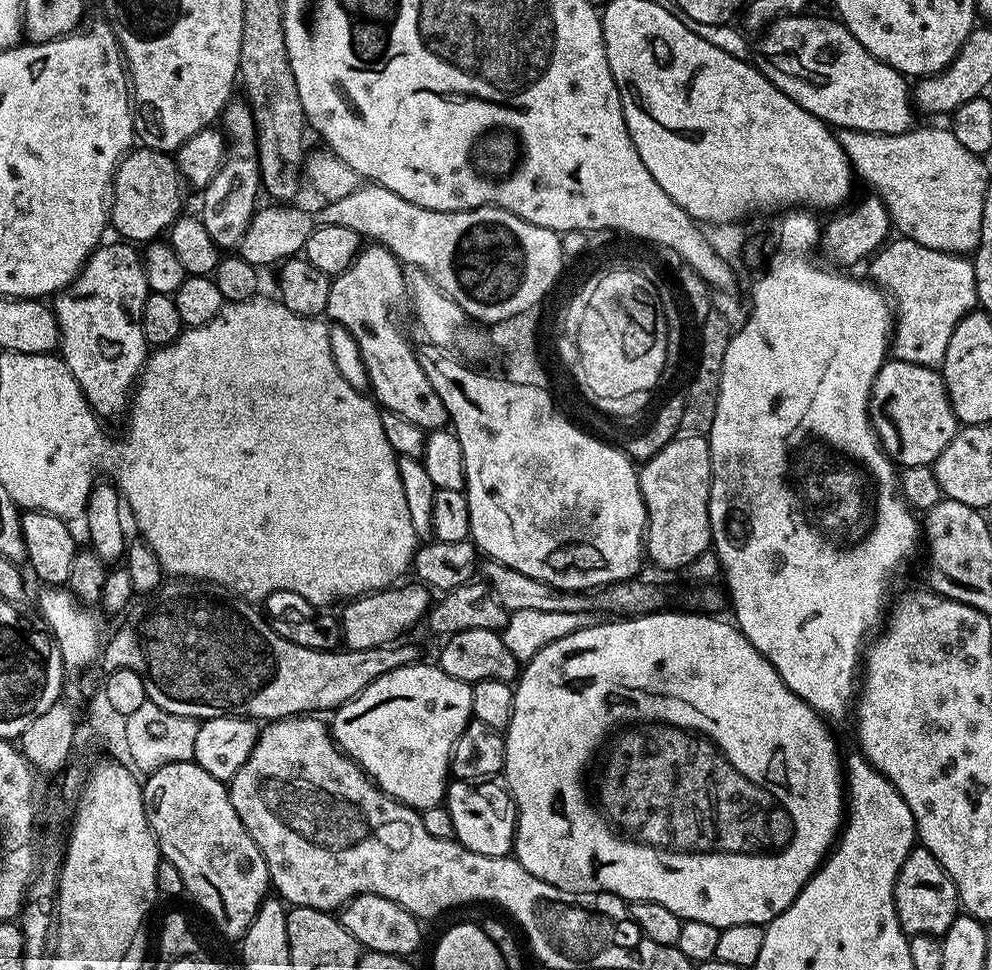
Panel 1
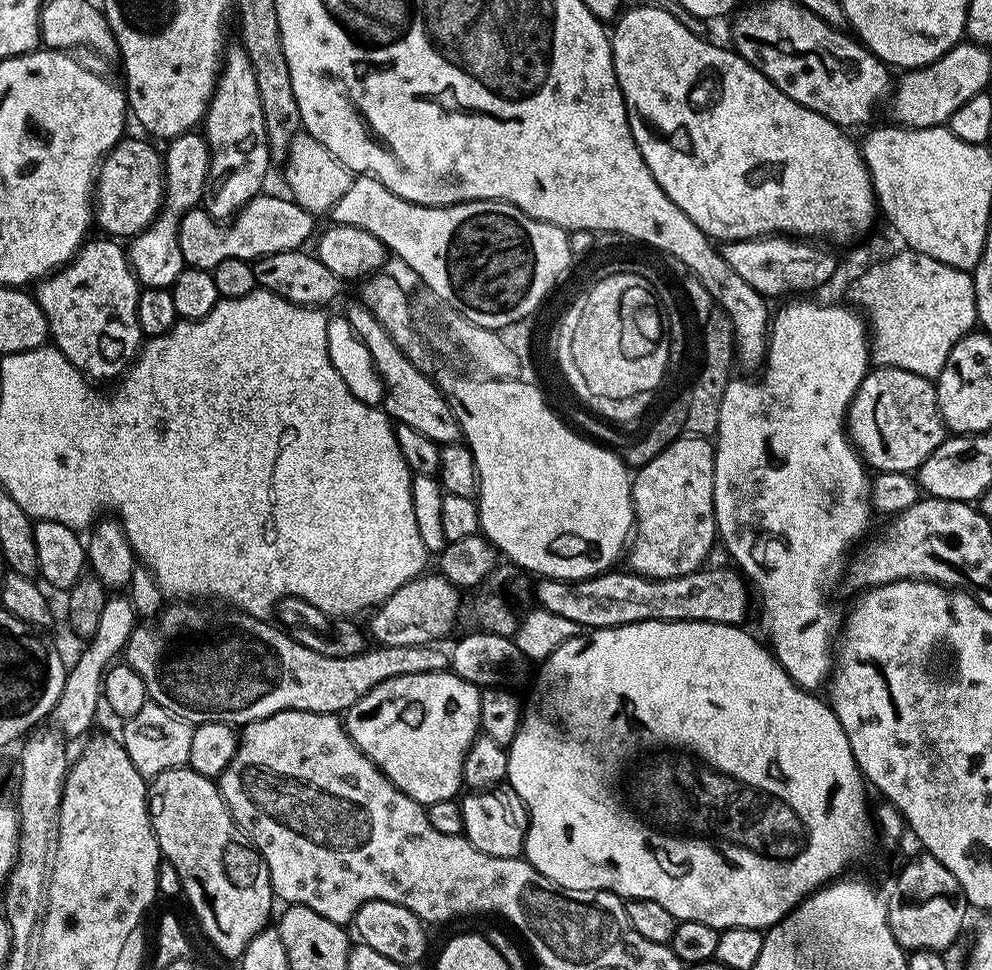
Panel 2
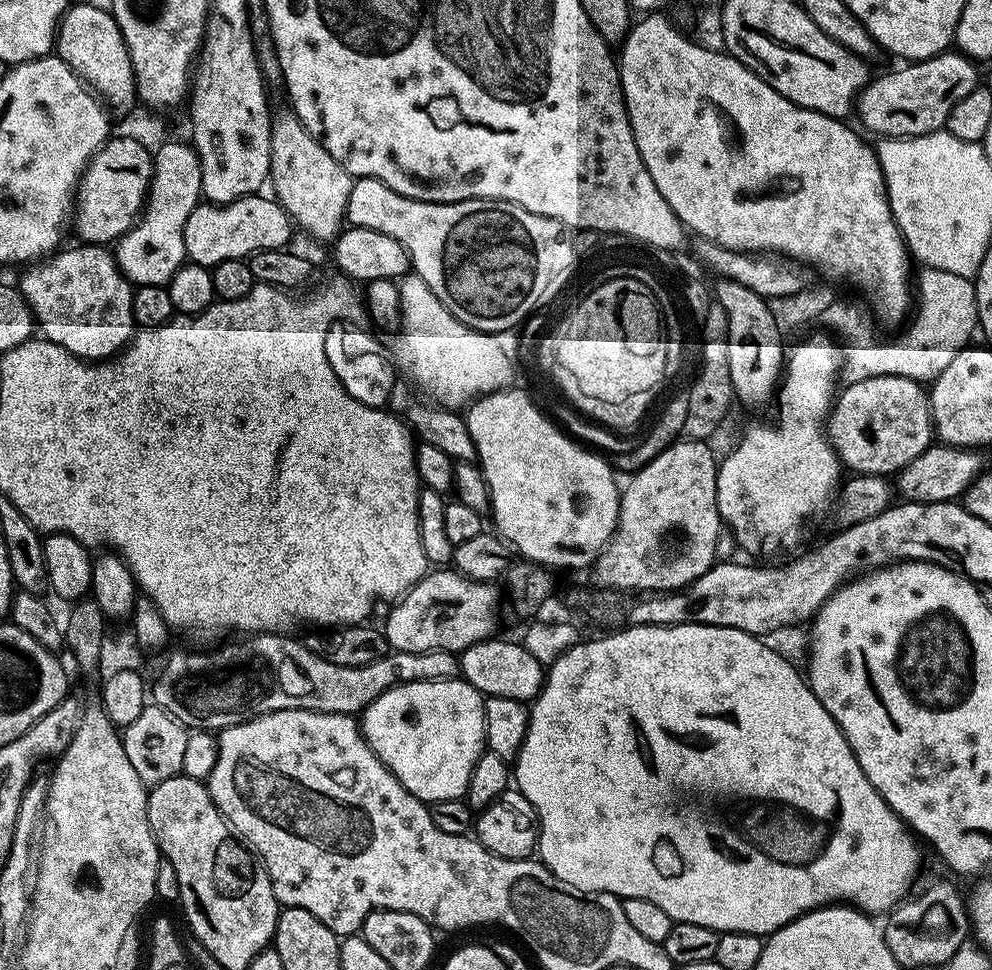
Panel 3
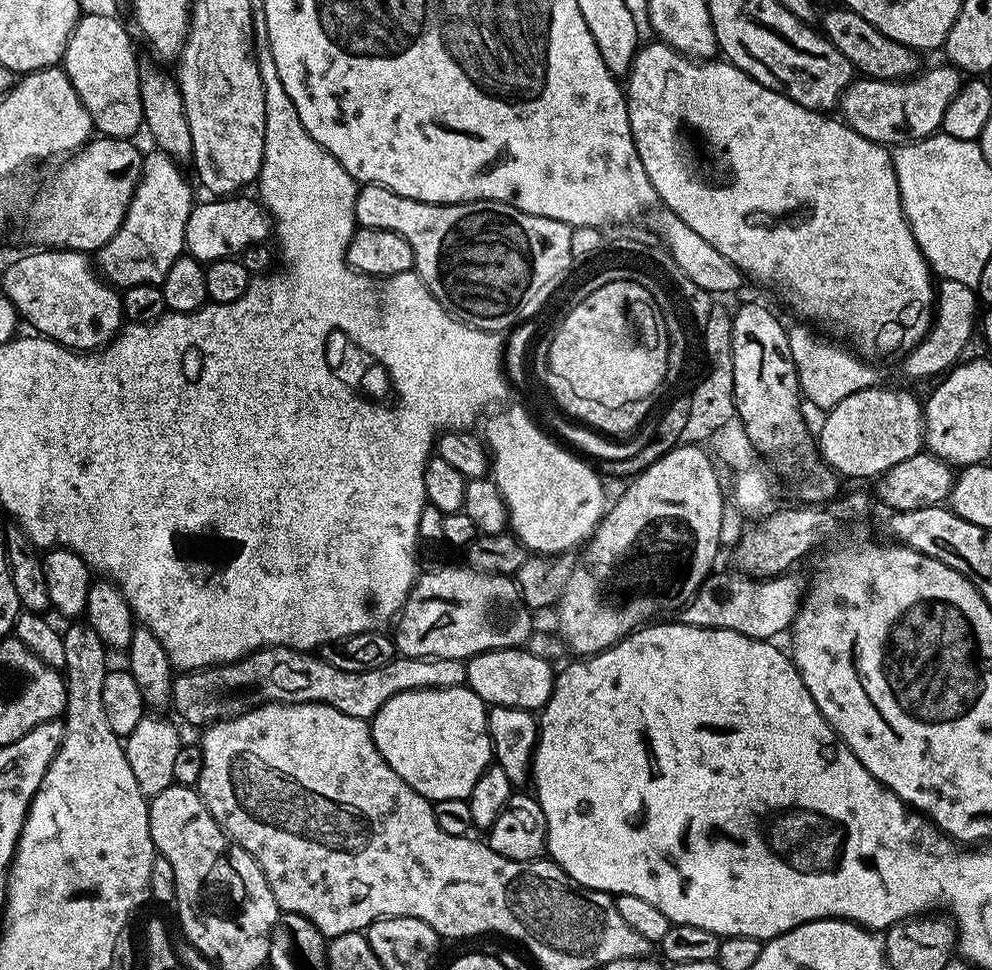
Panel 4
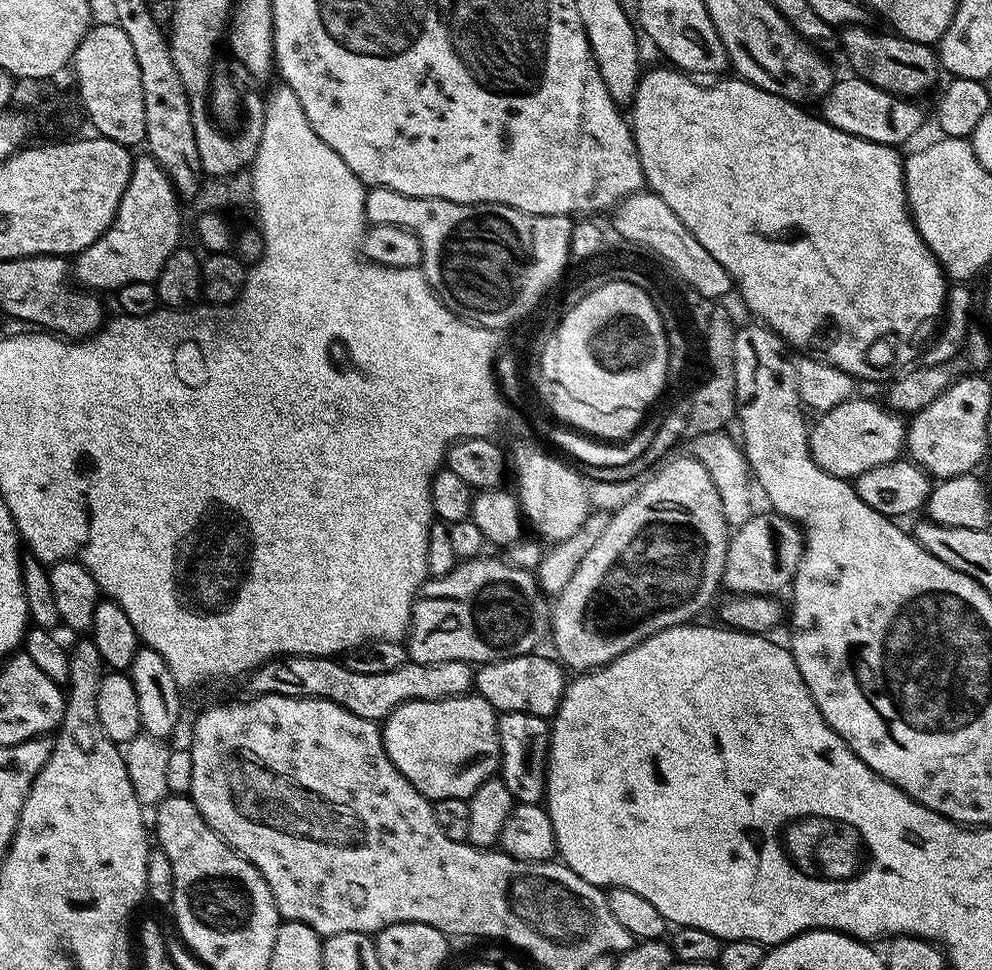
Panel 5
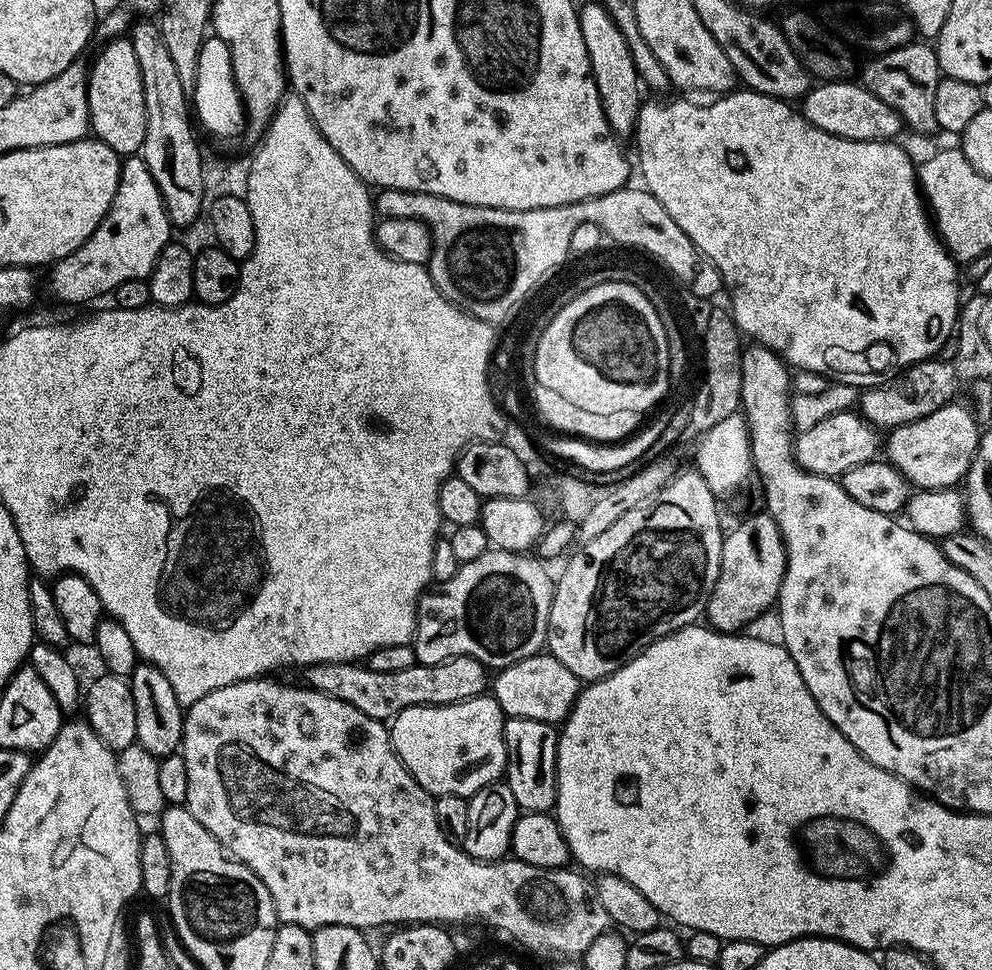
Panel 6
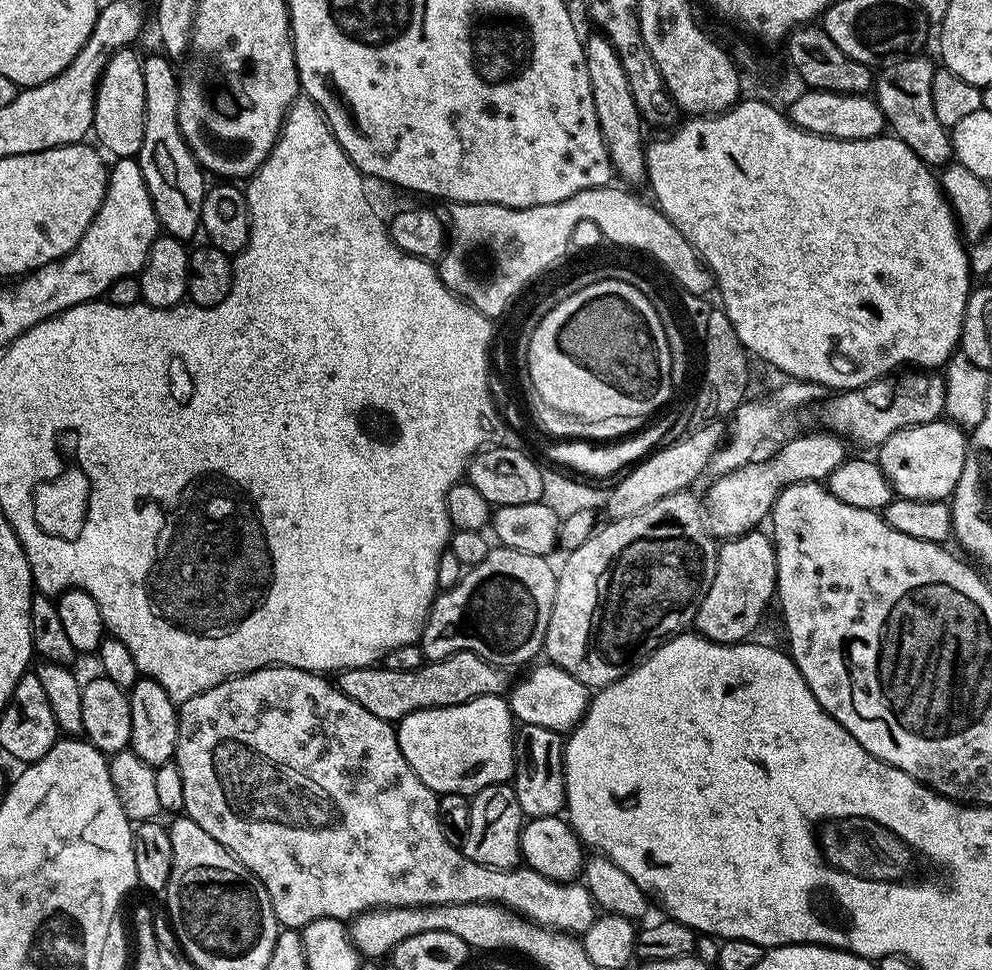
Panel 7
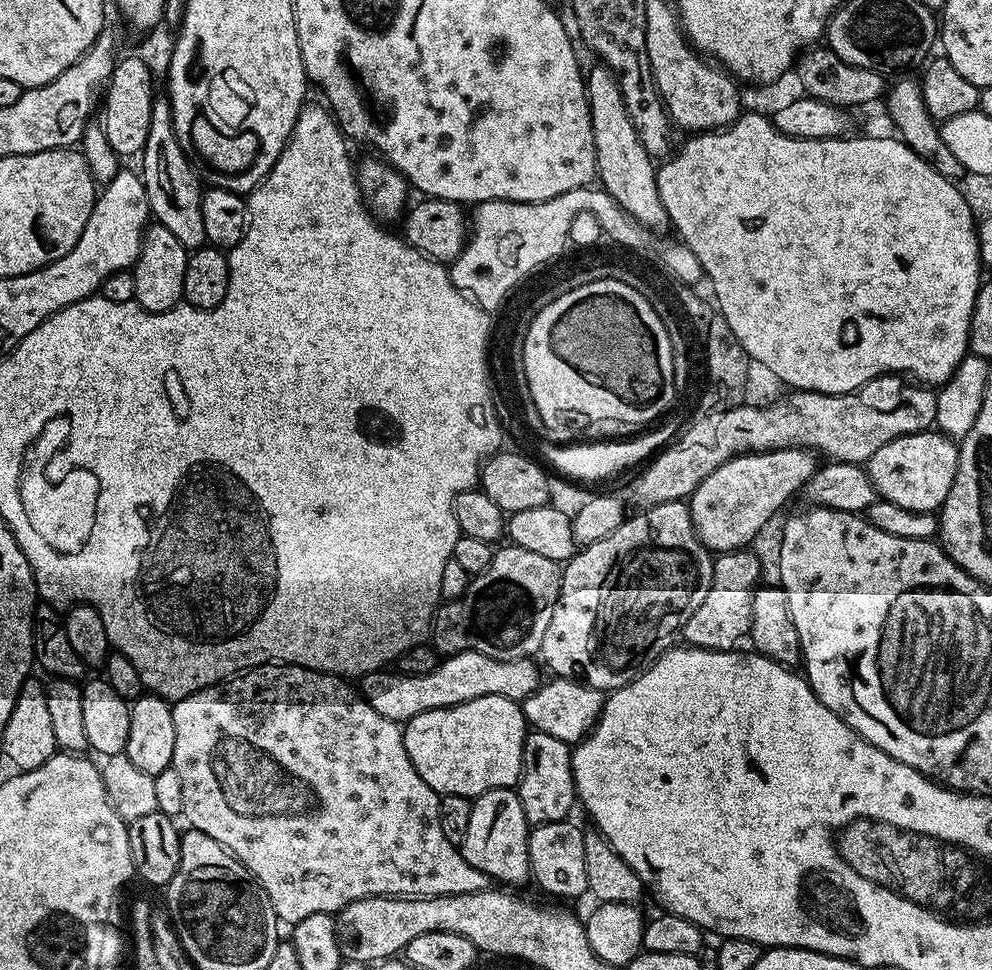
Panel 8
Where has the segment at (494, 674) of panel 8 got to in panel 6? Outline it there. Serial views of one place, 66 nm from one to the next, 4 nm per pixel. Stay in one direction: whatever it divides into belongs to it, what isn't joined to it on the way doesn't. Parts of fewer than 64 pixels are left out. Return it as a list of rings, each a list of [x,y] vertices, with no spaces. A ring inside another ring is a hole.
[[[451,656],[437,664],[416,663],[410,670],[398,670],[394,674],[378,674],[353,662],[330,662],[329,664],[309,664],[303,669],[303,683],[307,687],[327,696],[350,702],[362,714],[370,714],[375,720],[391,721],[399,712],[410,706],[443,706],[457,704],[475,696],[485,695],[490,684],[489,669],[469,656]]]

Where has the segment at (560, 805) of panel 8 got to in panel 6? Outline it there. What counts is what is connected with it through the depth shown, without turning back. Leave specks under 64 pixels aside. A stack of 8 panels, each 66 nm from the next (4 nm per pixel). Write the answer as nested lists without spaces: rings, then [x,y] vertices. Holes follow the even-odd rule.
[[[509,716],[504,722],[504,741],[508,751],[508,765],[504,767],[503,779],[510,794],[514,794],[517,809],[551,813],[556,807],[557,725],[534,722],[534,718]]]

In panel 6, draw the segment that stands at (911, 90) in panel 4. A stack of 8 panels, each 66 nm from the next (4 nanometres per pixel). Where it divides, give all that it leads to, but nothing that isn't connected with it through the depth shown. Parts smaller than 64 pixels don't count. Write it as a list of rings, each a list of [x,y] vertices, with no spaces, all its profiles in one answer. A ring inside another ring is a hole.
[[[851,79],[817,83],[804,93],[802,103],[804,117],[814,126],[818,126],[818,130],[826,130],[826,134],[831,136],[850,138],[858,142],[892,142],[902,132],[899,114],[886,106],[882,98],[878,98],[863,84]]]

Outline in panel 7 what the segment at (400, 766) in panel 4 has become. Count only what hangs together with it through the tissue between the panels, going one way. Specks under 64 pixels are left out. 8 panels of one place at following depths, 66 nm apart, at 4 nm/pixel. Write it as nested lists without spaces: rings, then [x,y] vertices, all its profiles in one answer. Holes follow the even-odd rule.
[[[483,696],[458,706],[423,708],[395,725],[402,758],[437,794],[457,792],[469,798],[486,786],[507,784],[516,770],[514,717],[504,696]]]

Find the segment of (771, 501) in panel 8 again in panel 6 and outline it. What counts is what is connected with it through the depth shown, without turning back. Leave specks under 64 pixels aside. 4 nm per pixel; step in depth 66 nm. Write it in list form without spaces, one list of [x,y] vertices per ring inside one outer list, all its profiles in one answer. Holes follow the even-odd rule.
[[[842,411],[822,419],[816,426],[799,433],[794,440],[796,465],[807,472],[833,478],[843,477],[846,470],[877,459],[882,448],[882,436],[873,425],[855,411]]]

